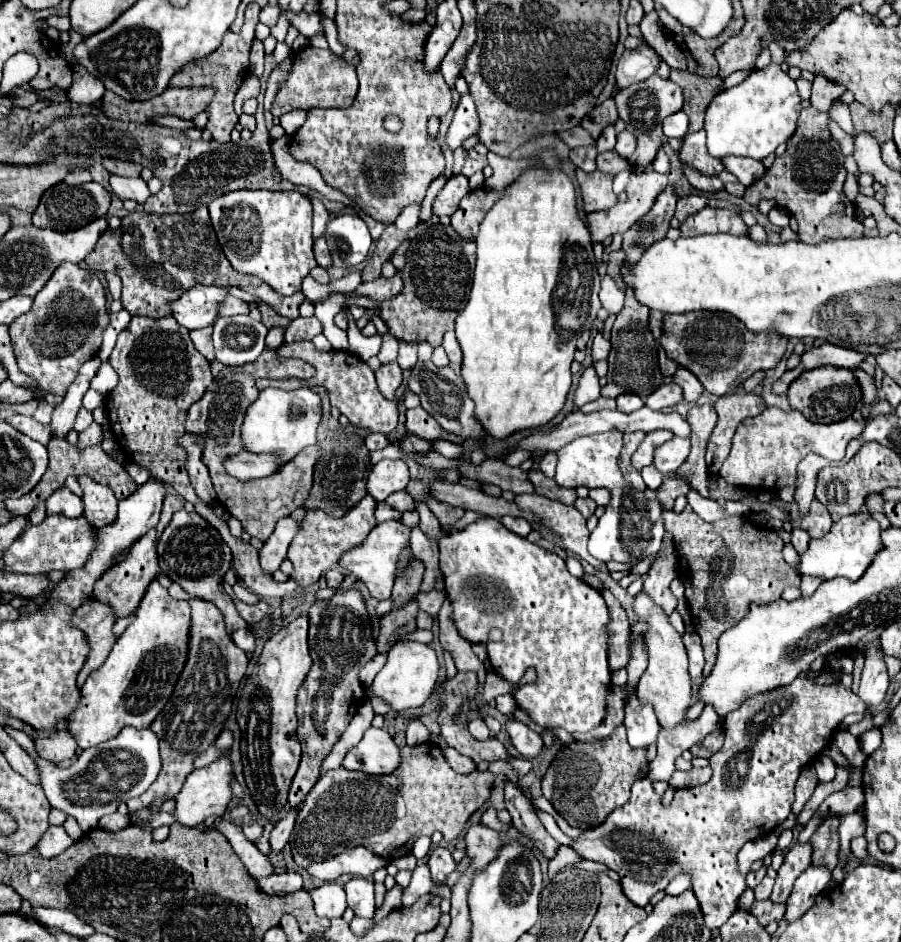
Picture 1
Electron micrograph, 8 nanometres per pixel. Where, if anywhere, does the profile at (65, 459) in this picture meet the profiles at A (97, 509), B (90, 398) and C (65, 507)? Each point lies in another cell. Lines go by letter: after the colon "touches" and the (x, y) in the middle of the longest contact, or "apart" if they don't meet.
A: touches (101, 484)
B: apart
C: touches (53, 492)

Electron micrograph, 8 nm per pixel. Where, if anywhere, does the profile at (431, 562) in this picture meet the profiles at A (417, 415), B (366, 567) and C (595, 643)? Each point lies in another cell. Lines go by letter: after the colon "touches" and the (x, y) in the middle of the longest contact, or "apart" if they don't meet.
A: apart
B: touches (409, 538)
C: touches (438, 555)

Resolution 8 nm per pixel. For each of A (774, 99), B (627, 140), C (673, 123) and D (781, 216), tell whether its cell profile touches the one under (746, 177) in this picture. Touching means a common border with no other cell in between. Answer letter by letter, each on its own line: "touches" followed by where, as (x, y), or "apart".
A: touches (741, 156)
B: apart
C: apart
D: apart

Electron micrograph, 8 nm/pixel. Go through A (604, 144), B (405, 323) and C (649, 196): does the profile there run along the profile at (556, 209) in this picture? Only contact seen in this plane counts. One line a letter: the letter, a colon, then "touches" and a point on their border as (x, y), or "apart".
A: apart
B: touches (471, 283)
C: touches (589, 230)

